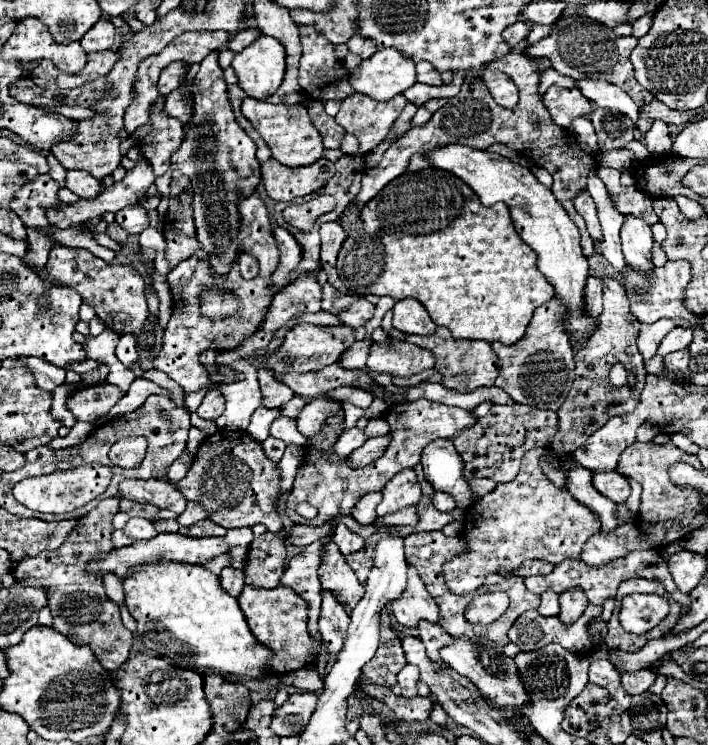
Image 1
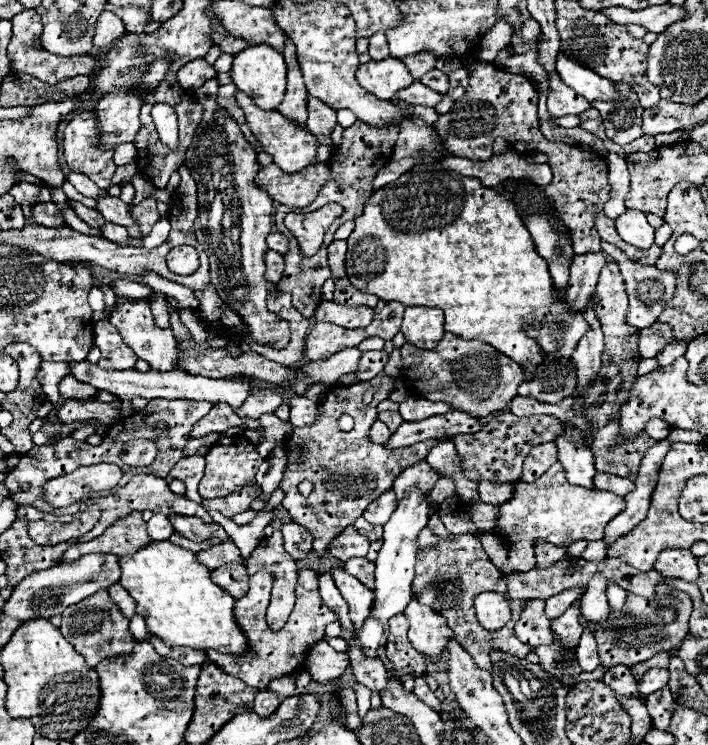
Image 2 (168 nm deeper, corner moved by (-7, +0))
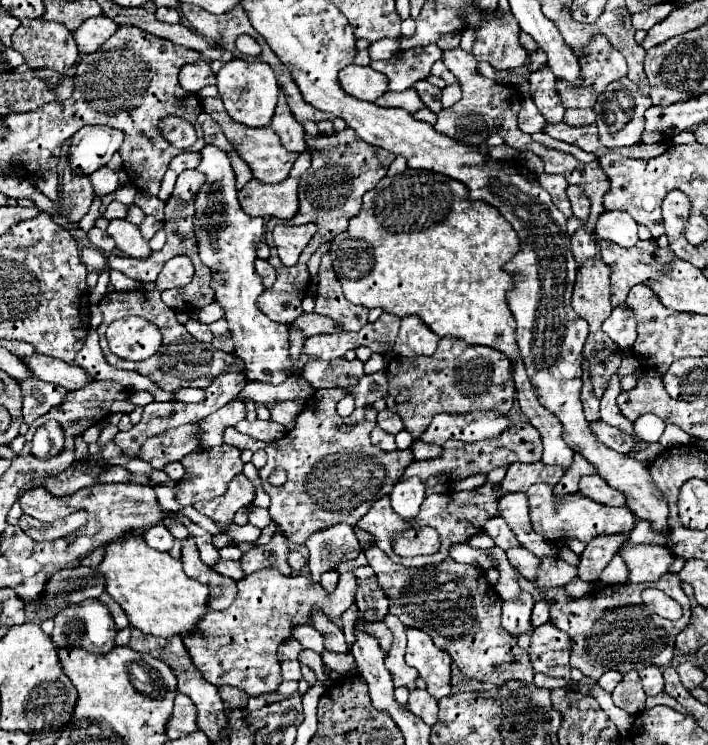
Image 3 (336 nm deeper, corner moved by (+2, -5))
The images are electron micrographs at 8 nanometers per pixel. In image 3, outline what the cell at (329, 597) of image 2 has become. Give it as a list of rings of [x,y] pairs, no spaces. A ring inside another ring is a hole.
[[[328,571],[320,577],[320,585],[324,587],[326,593],[332,593],[336,589],[336,583],[338,583],[338,573],[336,571]]]

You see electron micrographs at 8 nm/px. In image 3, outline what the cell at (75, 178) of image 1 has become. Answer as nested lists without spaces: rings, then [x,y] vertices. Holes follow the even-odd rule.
[[[112,219],[106,231],[114,237],[116,247],[124,251],[128,257],[144,259],[148,257],[148,253],[152,253],[148,241],[144,241],[144,237],[140,235],[140,229],[128,219]]]

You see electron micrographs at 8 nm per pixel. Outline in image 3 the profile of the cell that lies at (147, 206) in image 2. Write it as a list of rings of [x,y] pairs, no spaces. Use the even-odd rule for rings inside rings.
[[[146,215],[144,217],[144,221],[142,221],[142,225],[140,225],[140,231],[142,231],[142,237],[148,241],[154,233],[156,233],[156,229],[160,227],[160,221],[156,221],[154,217],[150,217],[150,215]]]

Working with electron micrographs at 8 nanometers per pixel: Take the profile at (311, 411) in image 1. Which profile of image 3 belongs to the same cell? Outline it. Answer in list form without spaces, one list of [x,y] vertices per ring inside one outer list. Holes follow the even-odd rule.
[[[282,401],[282,403],[276,403],[272,407],[272,421],[280,423],[280,425],[288,425],[290,421],[294,421],[300,415],[302,409],[304,407],[298,401]]]

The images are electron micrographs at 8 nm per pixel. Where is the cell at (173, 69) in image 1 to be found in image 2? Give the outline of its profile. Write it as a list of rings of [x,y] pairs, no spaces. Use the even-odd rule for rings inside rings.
[[[203,58],[185,64],[185,66],[177,72],[177,80],[179,80],[181,88],[185,88],[185,90],[197,90],[199,86],[203,86],[203,82],[207,82],[207,80],[211,80],[211,78],[217,78],[217,72],[215,72],[215,68],[213,68],[207,60],[203,60]]]

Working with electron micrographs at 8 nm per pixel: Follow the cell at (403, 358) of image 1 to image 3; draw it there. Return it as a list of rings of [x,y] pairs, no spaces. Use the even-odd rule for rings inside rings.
[[[336,359],[336,361],[308,361],[302,375],[316,389],[336,387],[352,391],[356,381],[364,377],[364,363],[360,359]]]

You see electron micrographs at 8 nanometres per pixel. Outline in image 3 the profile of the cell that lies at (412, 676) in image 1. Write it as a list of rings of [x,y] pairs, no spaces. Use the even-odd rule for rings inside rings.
[[[414,689],[410,691],[410,699],[408,699],[408,707],[414,715],[418,715],[426,725],[434,725],[438,719],[438,703],[436,699],[428,693],[428,691],[420,691]]]

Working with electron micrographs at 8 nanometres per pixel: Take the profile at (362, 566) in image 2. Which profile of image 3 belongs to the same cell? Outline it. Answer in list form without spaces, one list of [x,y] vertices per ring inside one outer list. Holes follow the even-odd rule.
[[[370,565],[354,569],[356,575],[356,607],[368,621],[382,621],[388,613],[388,597],[384,597],[384,591],[380,589],[380,583],[376,581],[376,573],[372,573]]]

